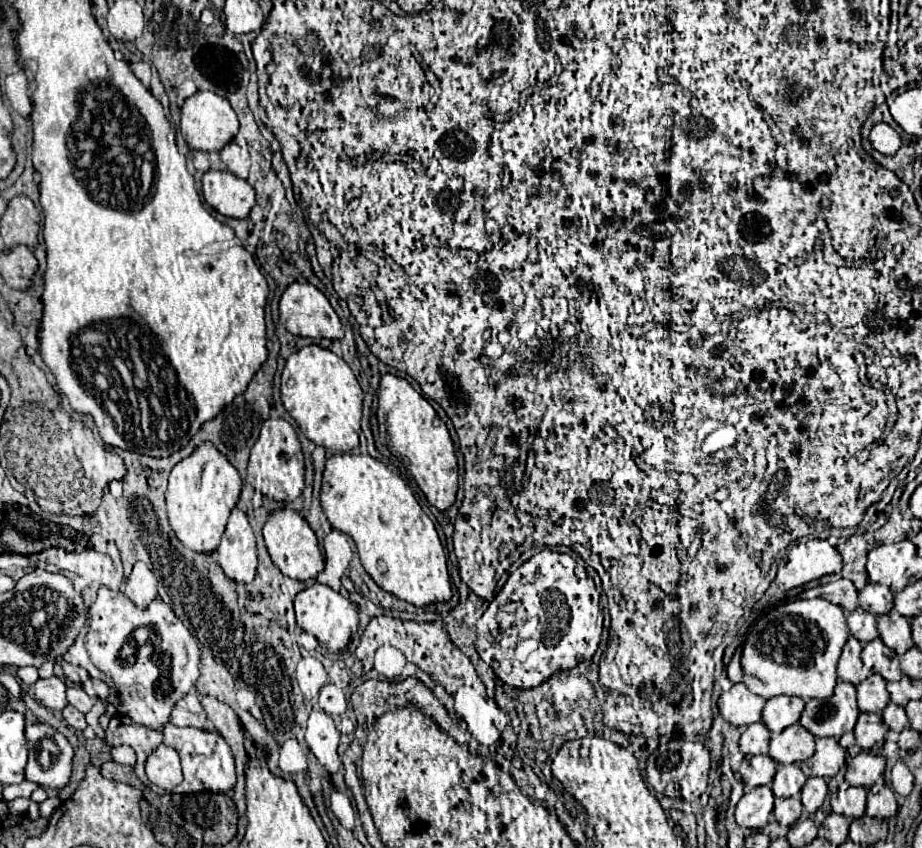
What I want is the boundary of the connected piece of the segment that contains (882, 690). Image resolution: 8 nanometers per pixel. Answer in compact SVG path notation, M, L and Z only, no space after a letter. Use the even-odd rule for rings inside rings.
M872 674L870 678L866 678L856 686L856 690L860 712L882 712L890 702L886 680L880 674Z

